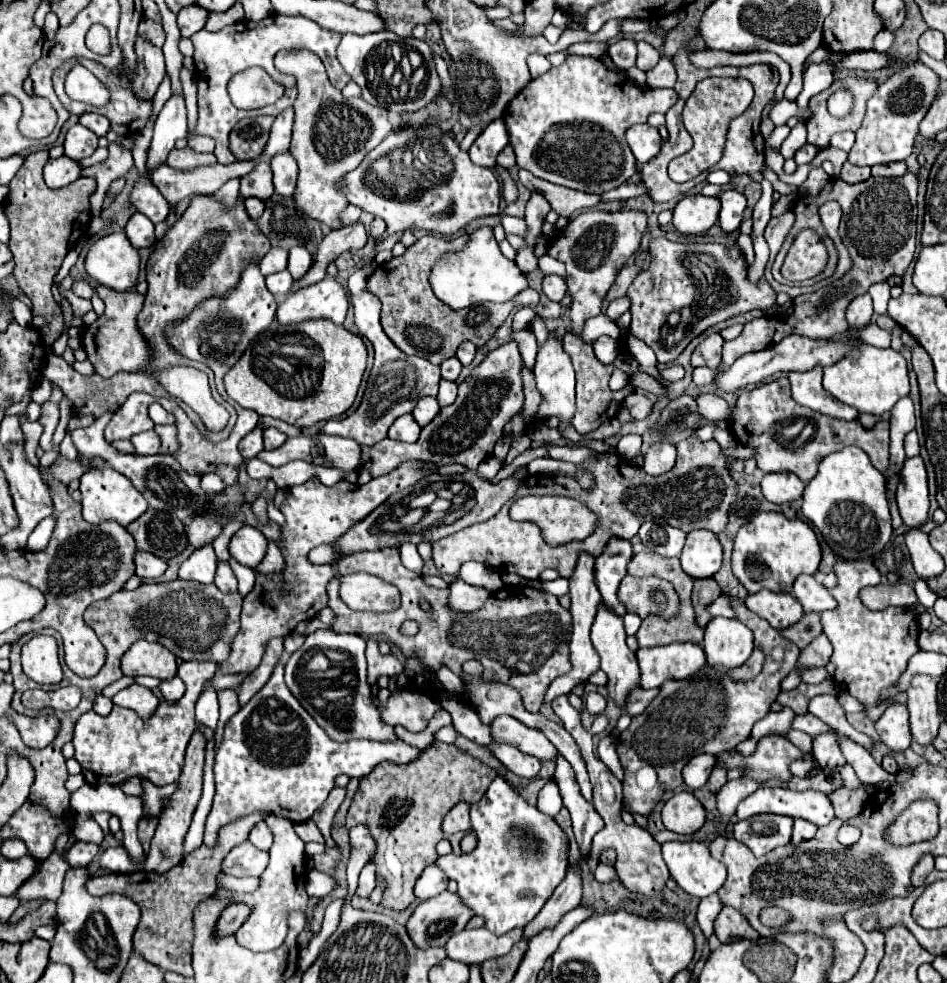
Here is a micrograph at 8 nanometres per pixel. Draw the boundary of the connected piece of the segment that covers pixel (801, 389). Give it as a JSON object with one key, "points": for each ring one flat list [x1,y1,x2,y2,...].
{"points":[[819,366,809,372,791,372,789,382,791,382,791,390,793,390,793,400,801,406,807,406,807,408,821,412,825,416,831,416,831,418,855,420,859,412,855,408,839,402,837,398,831,398,831,394,827,394,827,390,823,390,821,378,823,378,823,370]]}

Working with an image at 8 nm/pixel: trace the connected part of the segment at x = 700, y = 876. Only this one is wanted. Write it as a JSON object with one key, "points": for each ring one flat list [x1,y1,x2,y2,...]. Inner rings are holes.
{"points":[[665,842,663,860,679,888,697,898,717,892,727,878,725,866,711,858,705,842]]}

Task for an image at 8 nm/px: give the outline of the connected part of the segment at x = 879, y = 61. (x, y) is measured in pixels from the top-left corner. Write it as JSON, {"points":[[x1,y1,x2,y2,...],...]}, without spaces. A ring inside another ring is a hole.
{"points":[[867,50,867,52,853,52,849,54,843,62,839,62,835,68,849,68,849,70,879,70,883,66,887,66,889,58,881,52,875,50]]}

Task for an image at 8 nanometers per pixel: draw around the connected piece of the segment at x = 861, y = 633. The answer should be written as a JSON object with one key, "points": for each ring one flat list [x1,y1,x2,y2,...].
{"points":[[841,560,835,564,835,574,839,584,831,590,831,596,837,600,837,608,821,614,823,632,833,644,831,662,835,664,833,680,837,686,845,688,851,696,855,696,863,704,863,712,871,720,879,720,885,708,893,702,907,704,905,694,895,694,891,700,879,700,881,690,891,688,899,682,901,674,907,668,907,662,919,648,919,622,917,616,909,608,889,606,883,612,871,612,863,606,859,598,859,590,865,586,875,586,881,580,879,570,867,560]]}

